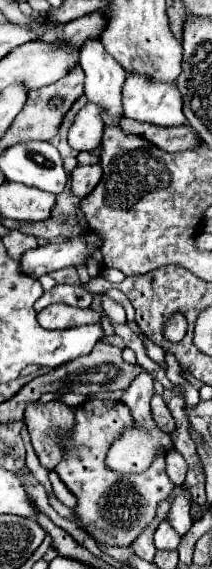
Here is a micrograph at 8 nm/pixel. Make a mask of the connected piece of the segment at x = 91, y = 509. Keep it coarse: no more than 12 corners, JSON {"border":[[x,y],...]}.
{"border":[[121,401],[75,407],[55,467],[77,525],[131,547],[175,489],[159,453],[143,473],[105,465],[135,419]]}

